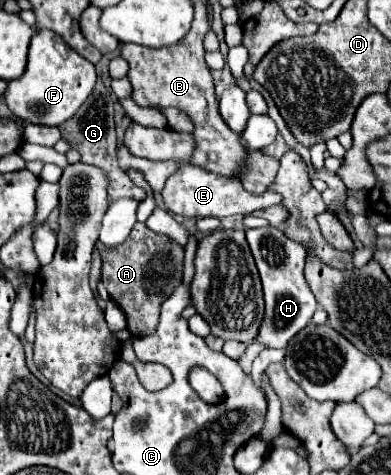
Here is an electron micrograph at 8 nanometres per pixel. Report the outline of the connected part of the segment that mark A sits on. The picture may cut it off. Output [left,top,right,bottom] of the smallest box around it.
[97,223,183,337]

